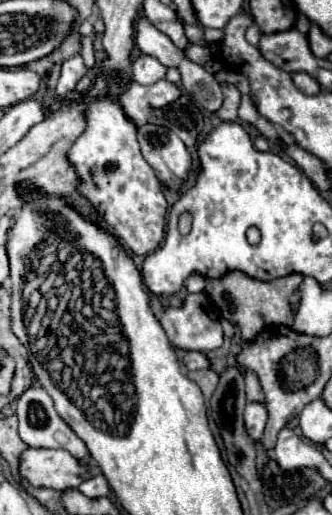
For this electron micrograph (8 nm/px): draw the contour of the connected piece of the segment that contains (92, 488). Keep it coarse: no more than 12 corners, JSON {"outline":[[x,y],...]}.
{"outline":[[104,474],[80,484],[80,492],[90,498],[110,496]]}

